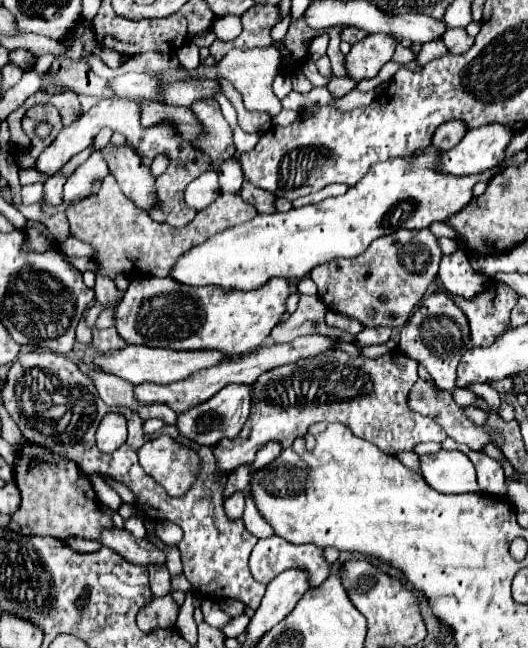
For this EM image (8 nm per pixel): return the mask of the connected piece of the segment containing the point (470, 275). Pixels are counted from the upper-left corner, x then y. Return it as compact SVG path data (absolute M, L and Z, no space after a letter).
M460 249L452 255L444 255L440 263L440 273L438 273L440 283L454 295L462 297L474 297L484 289L488 283L488 277L482 273L476 273L470 265L470 259L466 253Z

